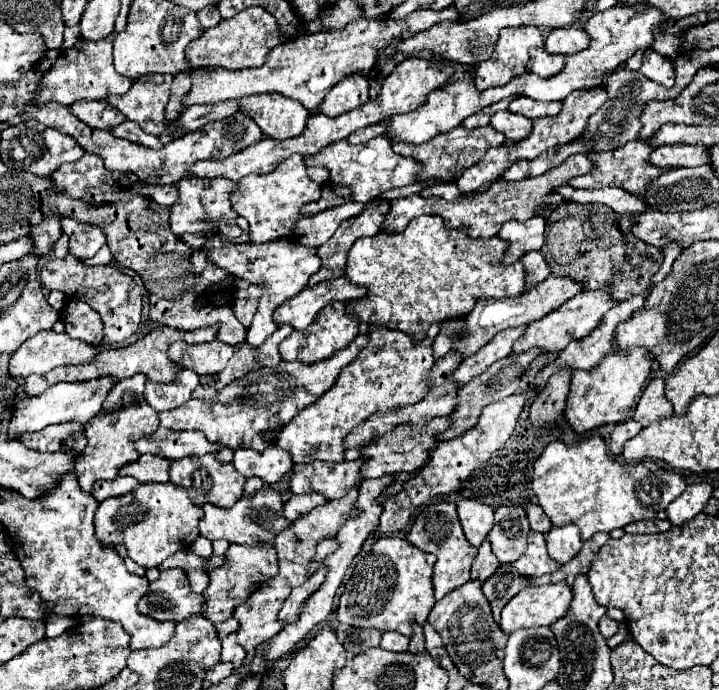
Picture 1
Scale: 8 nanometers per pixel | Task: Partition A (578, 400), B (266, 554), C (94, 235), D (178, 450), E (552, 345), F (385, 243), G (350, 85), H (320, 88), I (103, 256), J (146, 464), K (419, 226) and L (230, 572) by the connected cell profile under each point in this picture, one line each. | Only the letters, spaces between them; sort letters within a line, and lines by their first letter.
A
B L
C
D
E
F K
G
H
I
J

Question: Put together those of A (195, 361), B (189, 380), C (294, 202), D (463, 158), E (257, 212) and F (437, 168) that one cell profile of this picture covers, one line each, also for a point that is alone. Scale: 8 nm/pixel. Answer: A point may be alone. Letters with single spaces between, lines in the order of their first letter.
A
B
C E
D F

